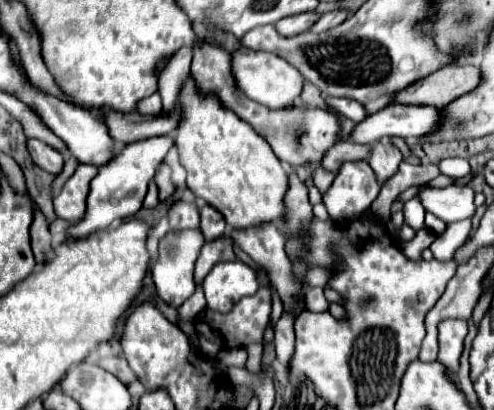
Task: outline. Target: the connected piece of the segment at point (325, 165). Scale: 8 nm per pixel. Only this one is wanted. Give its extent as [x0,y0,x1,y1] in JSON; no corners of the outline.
[320,141,370,173]

